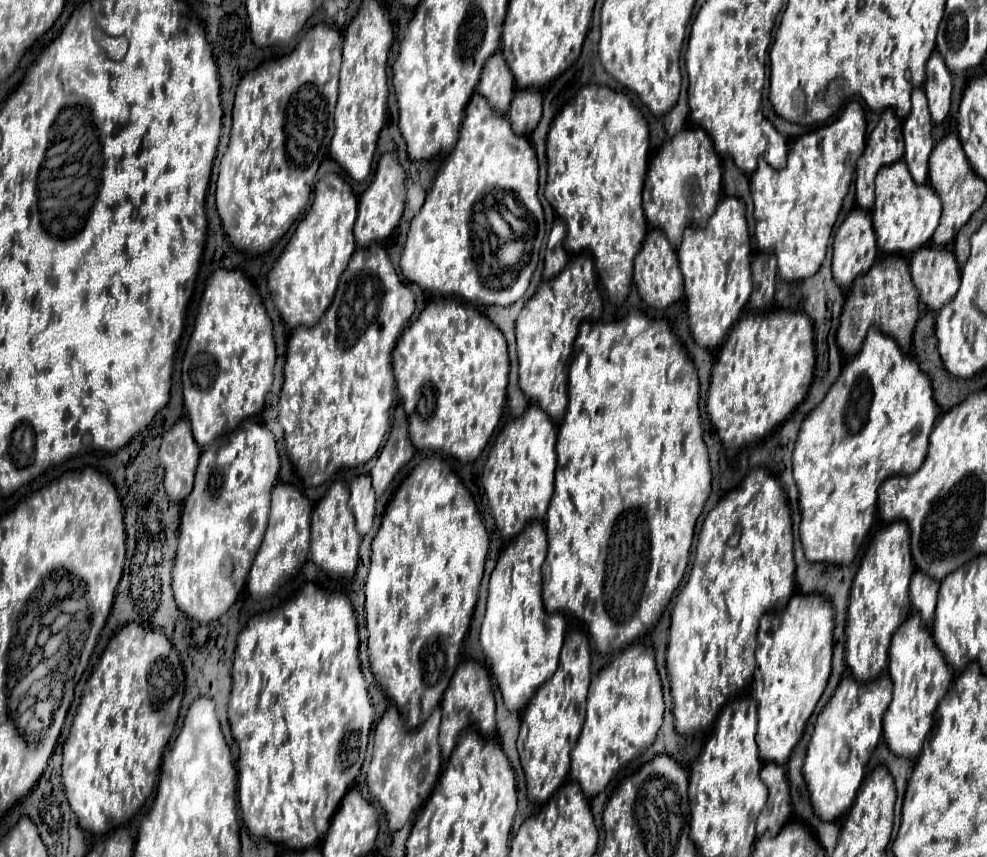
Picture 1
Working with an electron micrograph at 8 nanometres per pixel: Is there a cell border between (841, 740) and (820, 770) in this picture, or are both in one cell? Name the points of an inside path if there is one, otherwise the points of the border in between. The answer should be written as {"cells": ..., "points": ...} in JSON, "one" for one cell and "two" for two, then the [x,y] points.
{"cells":"one","points":[[826,761]]}

